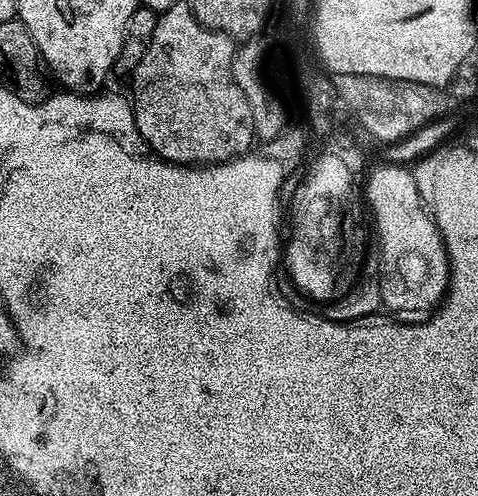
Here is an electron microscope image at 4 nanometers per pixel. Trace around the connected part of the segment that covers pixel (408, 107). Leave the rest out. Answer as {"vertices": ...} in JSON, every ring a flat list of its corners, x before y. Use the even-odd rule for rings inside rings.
{"vertices":[[341,72,333,73,330,79,335,88,337,107,341,111,350,112,368,133,382,140,384,144,404,138,434,119,449,115,458,104,449,89,406,79]]}

